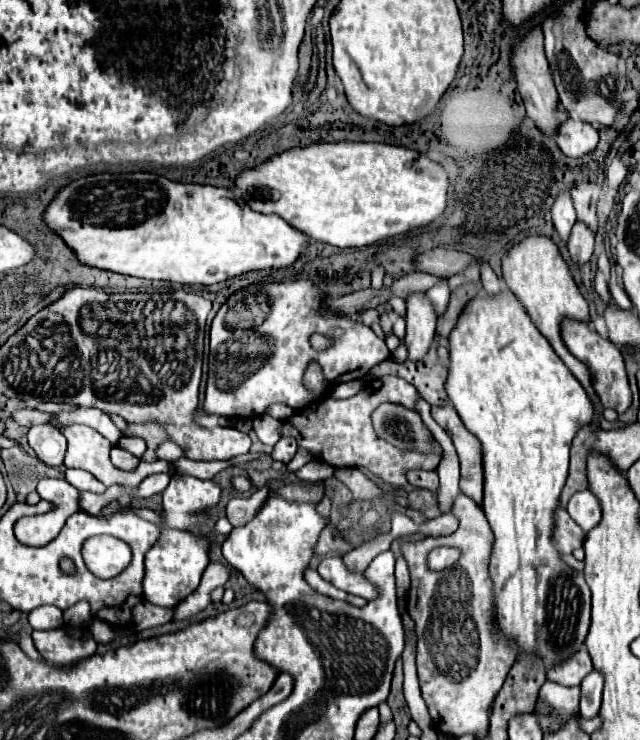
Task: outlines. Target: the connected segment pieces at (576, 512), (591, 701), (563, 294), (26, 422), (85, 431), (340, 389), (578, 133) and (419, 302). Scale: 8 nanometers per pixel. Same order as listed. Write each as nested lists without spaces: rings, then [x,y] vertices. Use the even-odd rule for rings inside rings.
[[[590,490],[574,494],[570,498],[566,510],[572,516],[572,520],[580,524],[580,528],[584,532],[590,532],[590,528],[594,528],[598,524],[598,520],[602,518],[602,512],[600,512],[602,508],[598,508],[598,498]]]
[[[592,670],[580,684],[582,688],[582,700],[580,700],[580,716],[582,718],[594,718],[600,710],[600,702],[602,702],[602,688],[604,688],[604,680],[602,674]]]
[[[526,236],[524,240],[514,244],[502,256],[502,276],[508,284],[508,288],[524,304],[526,312],[530,314],[530,318],[536,324],[536,328],[540,330],[540,334],[550,342],[554,352],[568,366],[568,370],[578,378],[578,382],[584,386],[584,390],[594,396],[592,386],[590,386],[592,380],[590,380],[590,372],[588,372],[586,364],[582,364],[578,358],[574,358],[566,350],[562,338],[560,338],[560,320],[564,316],[570,316],[574,320],[586,322],[588,320],[588,304],[586,304],[584,296],[580,294],[580,290],[572,278],[572,272],[570,272],[566,260],[562,258],[556,242],[548,236]]]
[[[16,410],[12,414],[12,420],[20,426],[34,426],[34,424],[50,422],[50,414],[44,414],[44,412],[38,412],[38,410]]]
[[[74,424],[74,426],[68,426],[68,428],[62,428],[62,434],[66,436],[68,440],[68,450],[66,450],[66,460],[64,464],[68,468],[82,468],[82,470],[88,470],[90,474],[94,474],[104,486],[114,486],[114,484],[120,484],[120,486],[128,486],[128,488],[138,488],[138,484],[150,476],[150,474],[156,474],[156,472],[172,472],[172,464],[166,462],[166,460],[158,460],[154,464],[146,464],[146,462],[140,462],[140,466],[134,470],[134,472],[126,472],[126,470],[118,470],[116,466],[112,466],[110,462],[110,442],[100,434],[96,432],[94,428],[90,426],[80,426],[80,424]]]
[[[352,380],[336,385],[333,391],[330,391],[330,396],[335,399],[346,399],[356,395],[365,384],[362,380]]]
[[[566,118],[558,126],[556,144],[566,156],[584,156],[596,148],[598,130],[592,124],[586,124],[582,120]]]
[[[414,292],[406,298],[406,346],[410,360],[424,358],[436,332],[436,310],[426,292]]]

